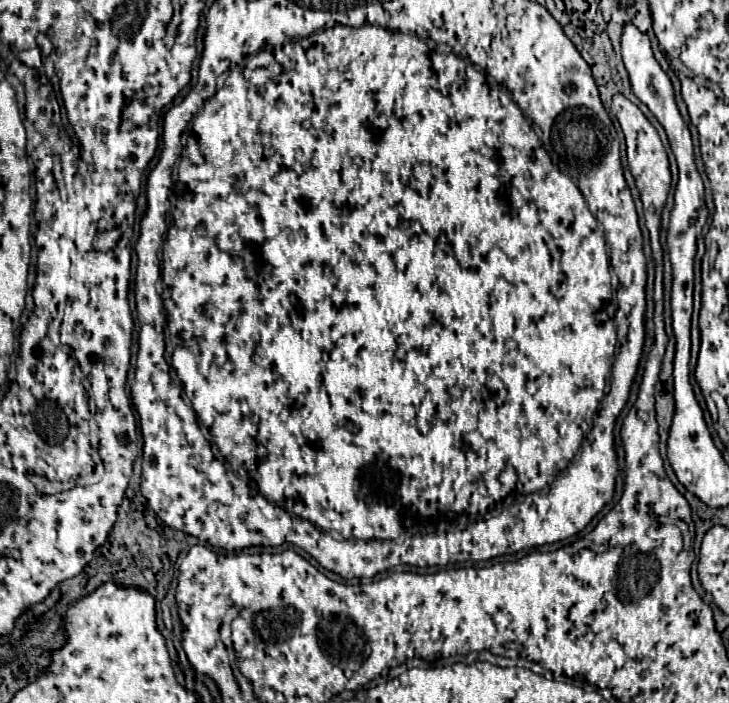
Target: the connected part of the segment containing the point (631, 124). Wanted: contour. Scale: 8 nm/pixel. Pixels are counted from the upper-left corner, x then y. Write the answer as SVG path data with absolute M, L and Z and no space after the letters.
M616 93L612 97L610 109L616 115L616 119L618 119L622 131L624 131L626 151L628 151L628 167L630 167L630 173L632 173L632 177L636 181L638 191L640 191L640 199L644 203L646 227L650 231L650 241L652 241L652 255L662 255L662 247L660 247L660 213L662 213L662 207L666 203L668 189L670 189L670 179L672 179L670 177L668 155L666 155L664 147L662 147L658 131L644 117L644 113L634 103L630 103L622 93Z

